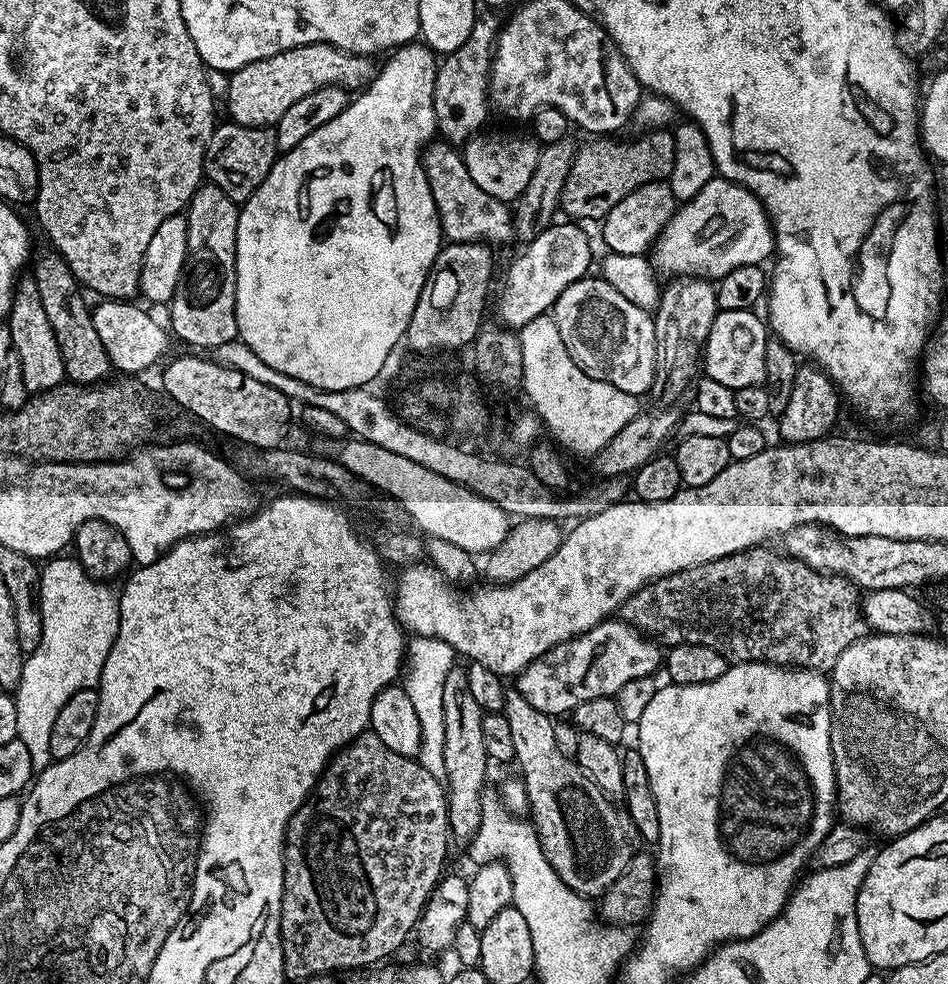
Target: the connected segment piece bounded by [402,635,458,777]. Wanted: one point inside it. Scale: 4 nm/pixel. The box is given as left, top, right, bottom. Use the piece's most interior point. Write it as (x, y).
(428, 660)

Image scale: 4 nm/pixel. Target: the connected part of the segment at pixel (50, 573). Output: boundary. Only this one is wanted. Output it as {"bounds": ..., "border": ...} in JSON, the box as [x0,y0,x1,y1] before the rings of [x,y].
{"bounds":[14,554,120,770],"border":[[[68,554],[49,559],[40,569],[40,613],[42,614],[42,642],[38,650],[27,653],[20,685],[14,689],[18,706],[18,738],[30,750],[33,769],[43,770],[53,763],[50,754],[50,730],[58,718],[58,710],[78,690],[96,688],[102,668],[116,641],[120,625],[120,597],[117,589],[89,576],[79,560]]]}

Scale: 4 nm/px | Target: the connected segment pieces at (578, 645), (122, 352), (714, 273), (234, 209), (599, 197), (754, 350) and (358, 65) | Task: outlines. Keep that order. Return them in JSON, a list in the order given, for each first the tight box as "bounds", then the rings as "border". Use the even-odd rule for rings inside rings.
[{"bounds":[514,618,661,718],"border":[[[609,618],[581,636],[575,636],[573,640],[554,646],[546,654],[527,664],[520,675],[515,677],[514,687],[520,691],[522,698],[526,698],[526,702],[530,702],[530,706],[534,706],[534,710],[542,710],[548,716],[559,718],[563,712],[564,715],[571,714],[578,706],[582,706],[582,702],[590,702],[590,698],[615,697],[616,692],[622,690],[622,686],[626,686],[626,682],[653,675],[659,664],[661,667],[661,645],[632,625],[625,624],[623,619]]]},{"bounds":[92,298,170,374],"border":[[[107,298],[99,301],[100,305],[92,308],[94,318],[94,330],[98,330],[98,338],[102,341],[102,346],[106,346],[106,354],[110,358],[113,369],[120,374],[136,374],[132,372],[144,372],[147,368],[152,368],[160,359],[165,359],[164,351],[168,348],[170,332],[164,328],[147,312],[147,307],[139,308],[136,302],[125,302],[122,300],[109,300]]]},{"bounds":[650,178,774,278],"border":[[[713,178],[698,190],[693,200],[683,201],[668,220],[668,225],[660,231],[660,237],[650,249],[650,261],[657,277],[673,278],[691,276],[719,278],[738,266],[763,265],[764,259],[774,252],[772,222],[763,202],[750,190],[740,184],[729,184],[723,178]]]},{"bounds":[170,182,240,350],"border":[[[204,182],[192,195],[188,218],[188,260],[176,293],[170,301],[170,332],[184,344],[211,350],[237,339],[236,331],[236,235],[240,210],[218,186]]]},{"bounds":[560,130,674,222],"border":[[[648,130],[637,140],[616,140],[620,138],[596,138],[593,144],[588,144],[579,149],[574,158],[574,166],[570,166],[570,174],[566,178],[566,186],[562,186],[560,195],[560,212],[565,217],[576,222],[584,220],[603,221],[605,216],[626,198],[638,186],[646,186],[655,180],[667,181],[670,170],[674,170],[674,138],[672,132],[668,130]]]},{"bounds":[702,310,770,390],"border":[[[752,310],[718,312],[702,351],[702,372],[707,379],[722,382],[722,386],[733,390],[764,384],[766,346],[770,339],[770,329],[756,314]]]},{"bounds":[227,44,378,128],"border":[[[307,44],[250,62],[228,76],[227,119],[233,124],[272,128],[306,94],[337,84],[339,88],[364,90],[376,77],[378,64],[372,56],[344,52],[329,44]]]}]

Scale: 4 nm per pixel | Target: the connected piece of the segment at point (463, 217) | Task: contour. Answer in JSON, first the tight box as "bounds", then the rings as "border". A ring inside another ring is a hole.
{"bounds":[422,142,514,246],"border":[[[447,142],[429,143],[428,147],[422,153],[422,163],[424,172],[428,175],[428,181],[434,194],[434,206],[440,215],[440,231],[445,241],[454,244],[479,244],[481,242],[489,246],[504,244],[514,236],[514,227],[512,225],[512,214],[509,205],[503,200],[494,198],[470,178],[470,170],[466,170],[466,162],[463,155],[453,145]]]}

